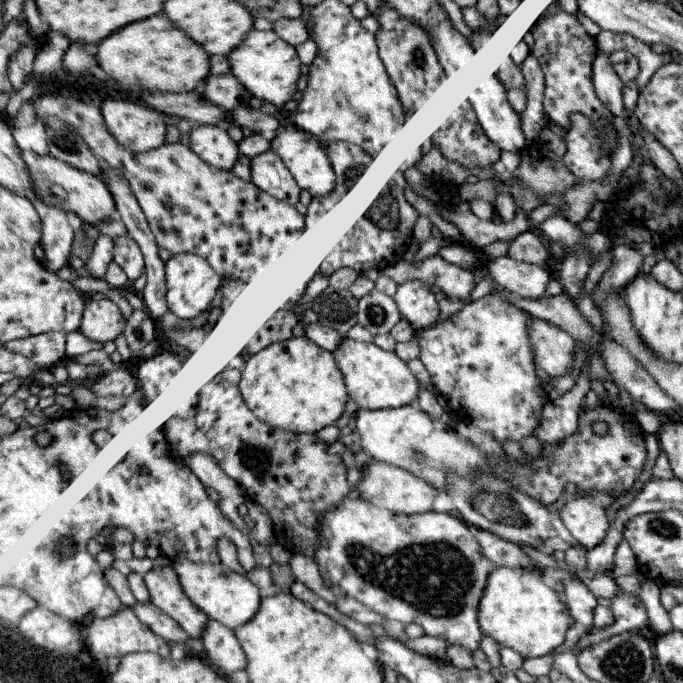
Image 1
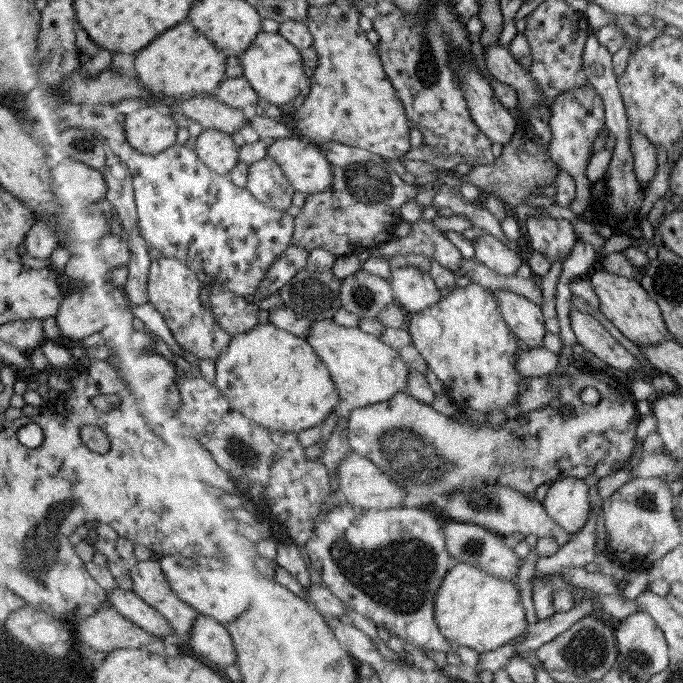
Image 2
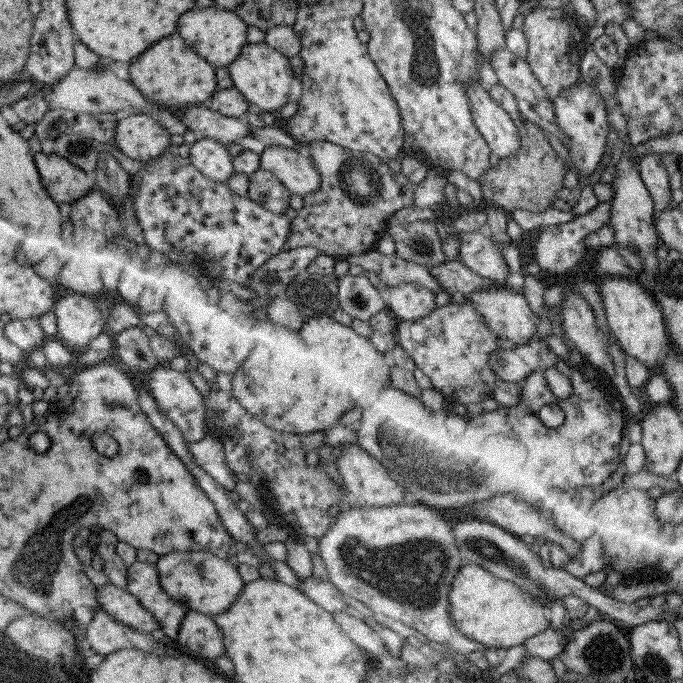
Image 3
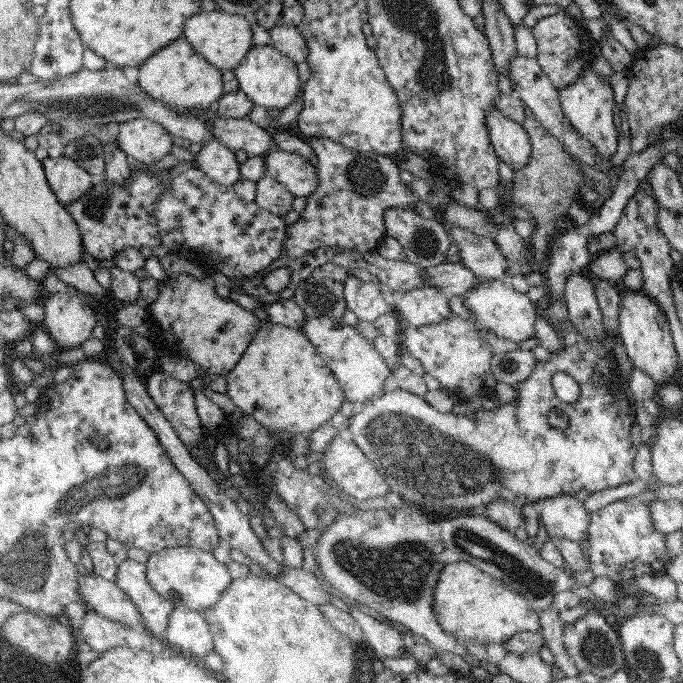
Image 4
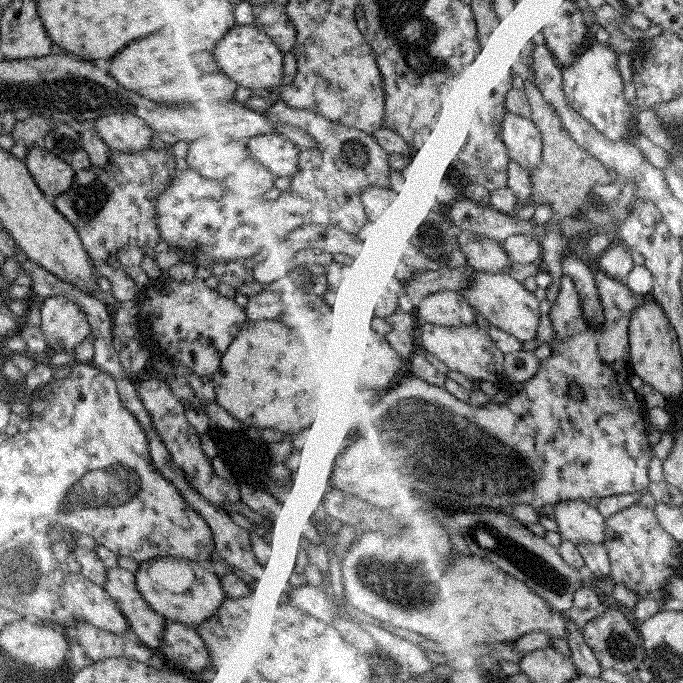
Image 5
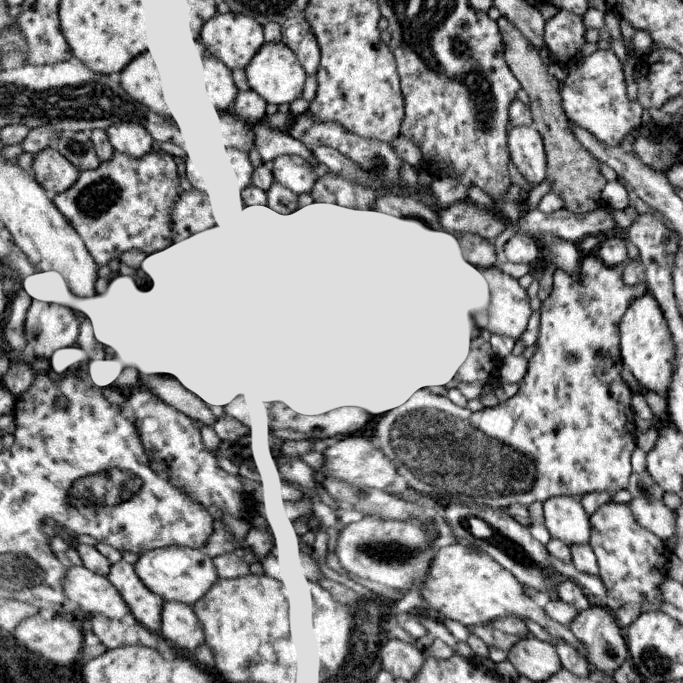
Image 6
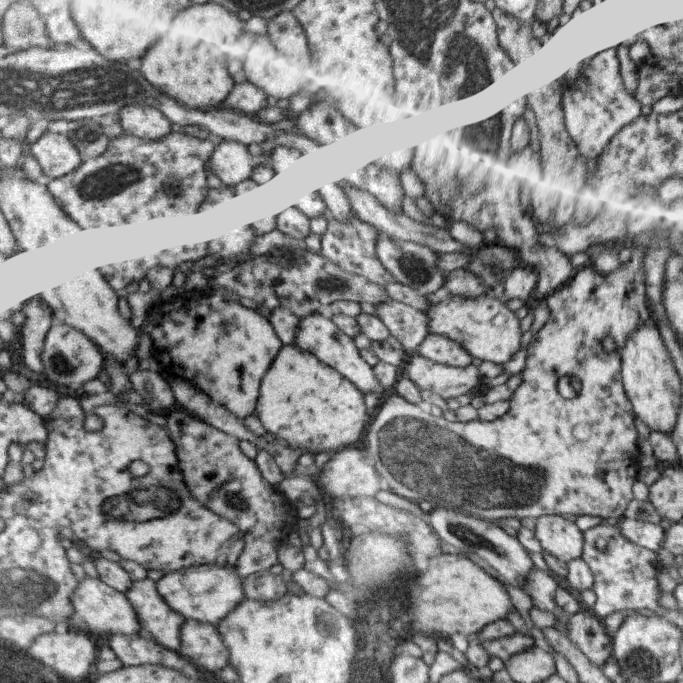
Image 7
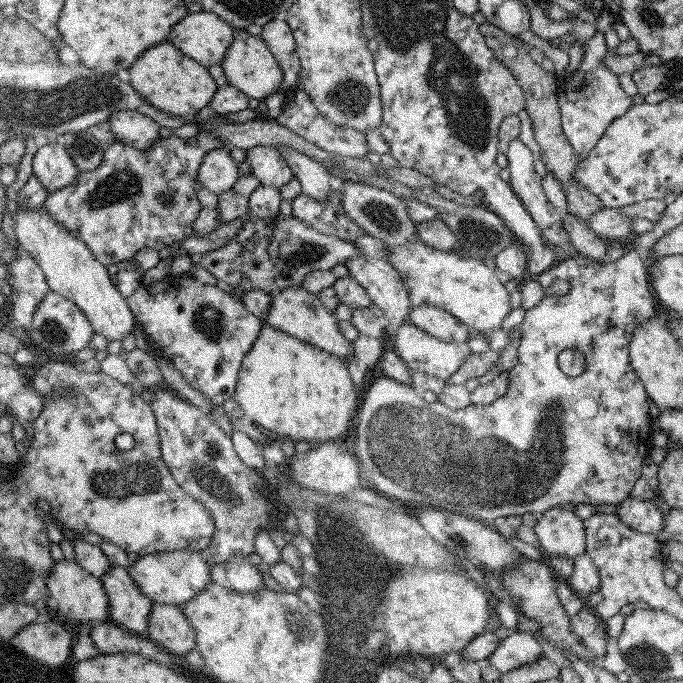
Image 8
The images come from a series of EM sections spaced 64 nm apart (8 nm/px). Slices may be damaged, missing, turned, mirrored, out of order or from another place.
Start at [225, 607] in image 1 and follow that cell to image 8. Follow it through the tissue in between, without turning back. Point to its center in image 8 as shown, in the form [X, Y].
[174, 578]

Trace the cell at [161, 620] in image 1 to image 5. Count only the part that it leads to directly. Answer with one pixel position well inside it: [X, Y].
[90, 603]

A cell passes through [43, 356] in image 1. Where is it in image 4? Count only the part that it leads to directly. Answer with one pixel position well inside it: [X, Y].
[14, 326]

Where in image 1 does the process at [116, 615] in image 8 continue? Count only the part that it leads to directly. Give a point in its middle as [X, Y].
[164, 588]

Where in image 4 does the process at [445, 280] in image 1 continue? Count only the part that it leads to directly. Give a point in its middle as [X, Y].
[426, 242]

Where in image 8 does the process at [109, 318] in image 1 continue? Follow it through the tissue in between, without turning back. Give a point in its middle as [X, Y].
[60, 326]

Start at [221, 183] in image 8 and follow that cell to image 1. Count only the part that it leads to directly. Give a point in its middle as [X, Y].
[218, 148]

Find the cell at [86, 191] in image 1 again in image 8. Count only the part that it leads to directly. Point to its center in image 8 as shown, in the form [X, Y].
[55, 168]

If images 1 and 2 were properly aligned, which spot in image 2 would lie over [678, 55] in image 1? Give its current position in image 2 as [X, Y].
[670, 28]

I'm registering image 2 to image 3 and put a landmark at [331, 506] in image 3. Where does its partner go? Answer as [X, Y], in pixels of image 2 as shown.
[322, 508]

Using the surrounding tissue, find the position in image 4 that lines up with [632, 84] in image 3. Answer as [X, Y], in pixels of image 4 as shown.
[640, 88]

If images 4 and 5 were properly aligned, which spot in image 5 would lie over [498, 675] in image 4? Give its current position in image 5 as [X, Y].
[518, 674]

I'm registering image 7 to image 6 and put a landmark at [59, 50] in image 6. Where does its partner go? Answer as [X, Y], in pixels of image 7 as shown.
[74, 35]

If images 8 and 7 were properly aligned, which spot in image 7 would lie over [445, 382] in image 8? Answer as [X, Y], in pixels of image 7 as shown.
[450, 401]

